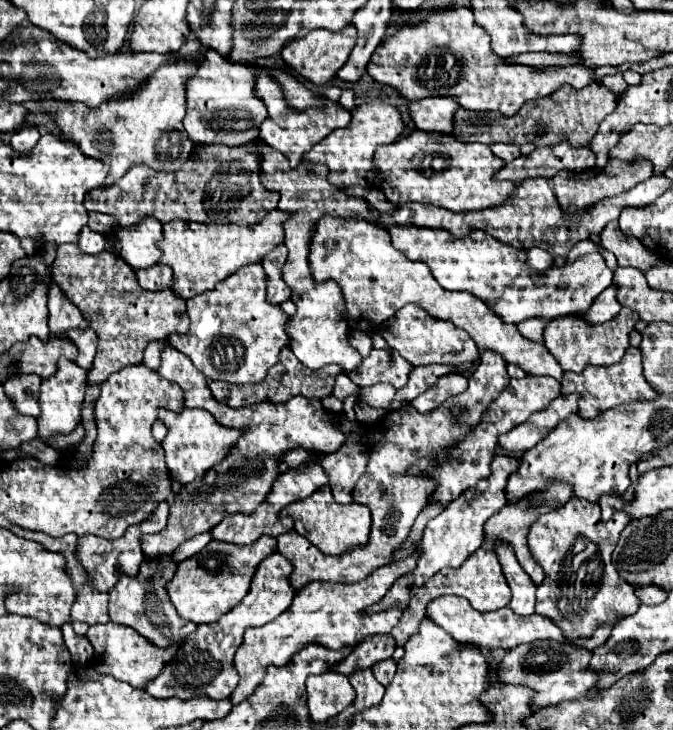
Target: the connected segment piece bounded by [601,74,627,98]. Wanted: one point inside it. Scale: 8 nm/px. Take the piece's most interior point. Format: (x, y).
(614, 81)

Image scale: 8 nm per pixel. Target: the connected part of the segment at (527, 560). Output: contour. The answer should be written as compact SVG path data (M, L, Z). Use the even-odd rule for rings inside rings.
M555 482L555 484L549 484L549 488L547 488L545 492L541 492L541 494L523 498L523 500L519 500L519 502L515 502L515 504L507 504L501 512L493 514L493 516L485 522L485 540L487 540L489 544L495 544L495 542L507 542L507 544L511 544L511 546L513 546L513 552L515 552L515 556L517 556L517 560L519 560L519 564L521 564L523 570L531 576L531 580L539 586L545 576L543 576L543 572L541 572L541 566L533 560L533 556L531 556L531 552L529 552L527 532L529 532L533 520L537 520L537 516L541 516L541 514L545 514L545 512L549 512L549 510L553 510L553 508L563 506L569 498L571 498L571 486L561 484L561 482Z

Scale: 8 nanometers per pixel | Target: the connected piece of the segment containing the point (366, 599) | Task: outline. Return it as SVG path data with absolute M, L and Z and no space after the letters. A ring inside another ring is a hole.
M413 552L405 560L377 568L373 574L369 574L365 580L361 580L357 584L309 582L309 584L305 584L305 588L297 590L293 604L281 616L277 616L273 622L269 622L261 628L247 628L245 636L243 636L243 644L235 652L235 670L239 674L239 684L237 684L235 692L231 694L233 704L241 704L243 700L247 700L253 694L253 690L257 688L257 684L261 684L261 680L265 676L267 666L271 666L271 664L285 666L289 662L289 658L309 642L321 644L331 650L341 650L345 646L359 644L363 638L367 638L371 634L391 632L391 628L401 618L399 608L391 608L387 612L379 612L379 614L371 614L371 616L363 614L363 608L381 600L397 578L413 572L415 564L417 564L417 552Z

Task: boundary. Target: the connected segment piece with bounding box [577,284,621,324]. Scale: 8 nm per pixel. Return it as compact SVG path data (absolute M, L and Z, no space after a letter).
M611 284L609 288L605 288L605 292L601 292L601 296L597 296L589 312L579 312L577 316L585 318L589 324L599 324L617 316L619 310L621 310L621 304L617 300L617 284Z

